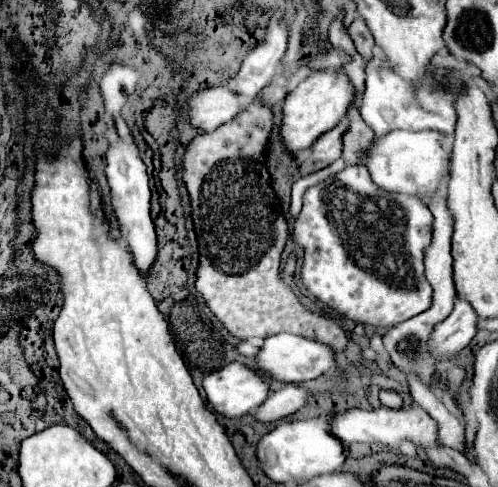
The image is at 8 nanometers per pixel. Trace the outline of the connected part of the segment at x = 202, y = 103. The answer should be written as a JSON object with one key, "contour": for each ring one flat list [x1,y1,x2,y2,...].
{"contour":[[206,87,186,99,188,123,200,131,214,131,220,123,234,119,242,111,242,101,228,87]]}

